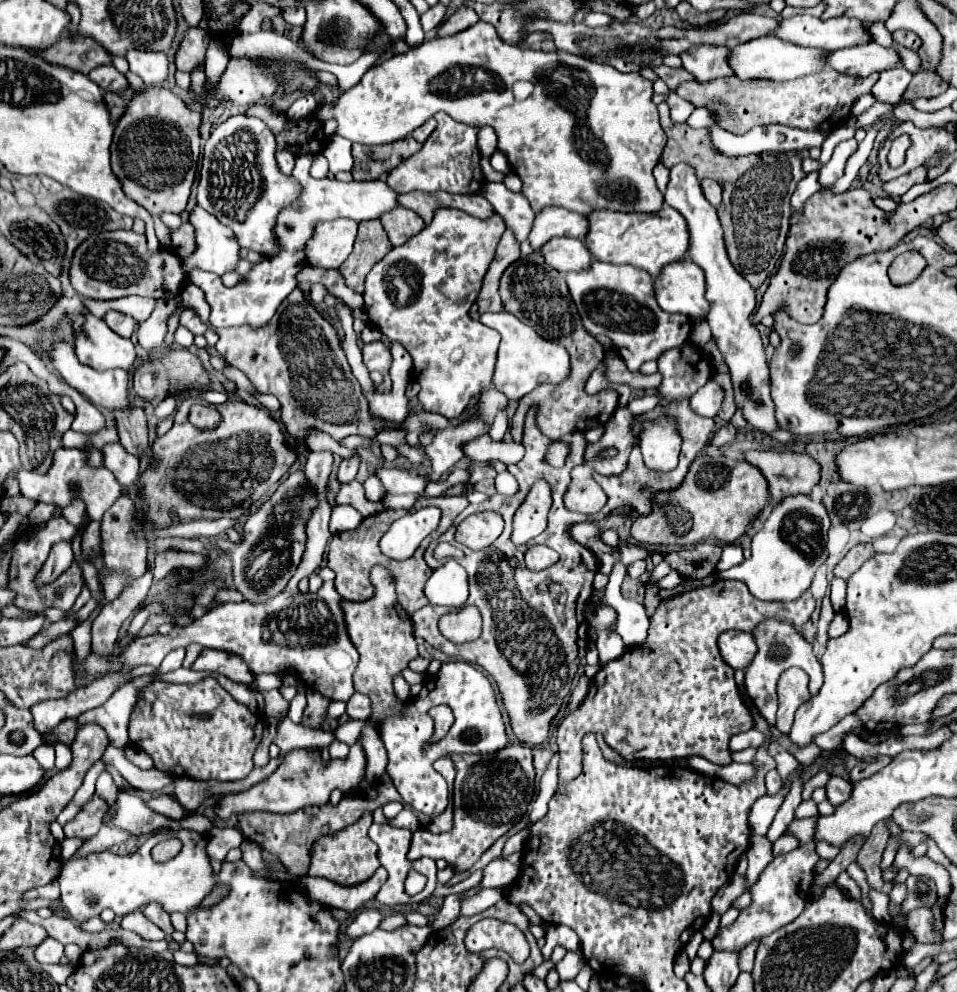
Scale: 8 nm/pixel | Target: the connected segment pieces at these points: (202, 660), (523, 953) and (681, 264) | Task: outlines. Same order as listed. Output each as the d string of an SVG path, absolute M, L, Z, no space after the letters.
M202 649L198 659L192 663L192 671L212 671L228 677L234 683L242 683L256 691L254 673L248 669L246 661L242 657L228 653L228 651L216 651L216 649Z
M482 919L472 925L472 929L466 933L466 949L470 953L480 953L484 949L502 949L506 951L516 963L526 961L530 947L524 937L524 933L512 925L498 919Z
M690 259L672 261L672 263L664 265L662 271L654 277L652 285L654 285L654 297L666 313L680 313L680 315L686 315L686 317L692 317L692 319L706 317L708 301L704 297L704 291L706 291L704 271L696 263L692 263Z

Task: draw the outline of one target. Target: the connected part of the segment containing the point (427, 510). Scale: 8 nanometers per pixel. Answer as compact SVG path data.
M422 507L396 520L380 539L380 549L390 559L406 559L418 549L424 537L428 537L440 521L438 507Z

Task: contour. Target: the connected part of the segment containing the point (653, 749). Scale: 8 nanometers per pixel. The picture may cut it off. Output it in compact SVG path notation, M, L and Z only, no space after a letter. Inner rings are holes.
M716 581L710 587L698 589L696 593L686 593L664 601L648 629L648 639L644 645L626 647L626 653L602 667L596 677L590 681L590 691L582 705L568 713L568 717L558 727L558 749L560 749L560 767L558 779L572 781L580 771L582 759L582 737L584 733L602 733L606 743L620 753L622 759L648 759L648 761L666 761L666 759L686 759L692 755L704 757L710 763L726 765L728 763L728 745L724 745L724 731L742 733L754 727L754 719L750 710L744 707L738 695L738 687L734 683L734 669L724 663L716 639L720 633L730 630L752 632L752 629L768 617L778 621L788 621L794 627L802 627L814 611L814 599L810 591L806 591L798 601L758 601L750 595L742 581Z

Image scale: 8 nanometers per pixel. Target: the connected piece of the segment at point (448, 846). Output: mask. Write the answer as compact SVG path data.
M508 743L504 749L486 755L452 755L456 765L454 781L454 825L446 833L428 836L421 829L412 833L408 859L446 859L454 873L464 873L476 859L504 833L508 833L526 813L534 795L532 751L524 743Z

